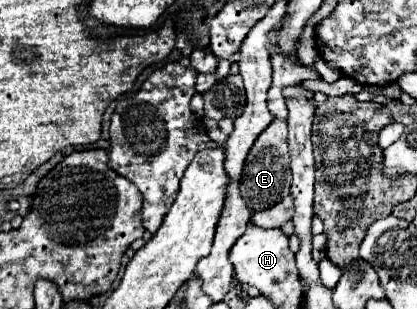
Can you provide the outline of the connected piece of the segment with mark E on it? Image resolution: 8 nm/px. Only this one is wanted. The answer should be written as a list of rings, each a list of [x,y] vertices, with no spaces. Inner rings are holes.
[[[273,120],[261,136],[255,140],[253,148],[247,154],[243,176],[241,176],[241,196],[245,204],[251,210],[263,210],[277,202],[281,202],[289,194],[289,152],[285,144],[285,132],[287,122],[285,120]]]

